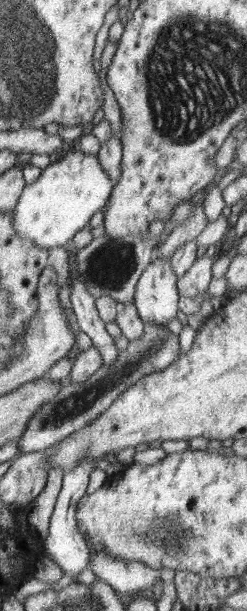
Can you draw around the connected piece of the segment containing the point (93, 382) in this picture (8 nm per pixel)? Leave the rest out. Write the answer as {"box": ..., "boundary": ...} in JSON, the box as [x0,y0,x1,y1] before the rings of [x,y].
{"box":[16,323,179,454],"boundary":[[[152,323],[145,326],[142,337],[129,341],[128,348],[119,351],[112,365],[102,365],[98,372],[88,378],[88,381],[76,384],[66,382],[50,401],[38,408],[16,441],[20,454],[45,450],[76,430],[84,429],[106,411],[122,392],[141,377],[168,367],[178,357],[179,352],[178,335],[169,331],[166,323]]]}

